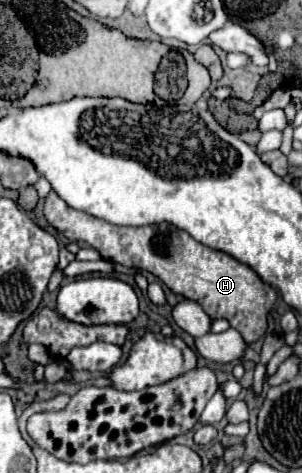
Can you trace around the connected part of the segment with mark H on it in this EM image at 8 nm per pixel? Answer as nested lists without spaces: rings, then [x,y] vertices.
[[[55,192],[47,196],[43,212],[47,222],[55,226],[61,234],[65,234],[69,240],[83,240],[107,260],[113,260],[127,268],[137,268],[155,274],[175,294],[199,302],[209,318],[229,320],[229,324],[239,330],[249,344],[265,334],[267,314],[277,300],[277,290],[265,284],[251,266],[237,262],[233,256],[199,244],[187,232],[167,222],[141,228],[109,224],[101,218],[67,206]]]

